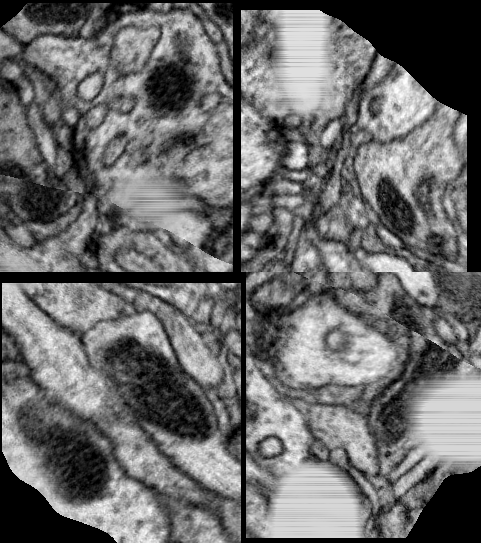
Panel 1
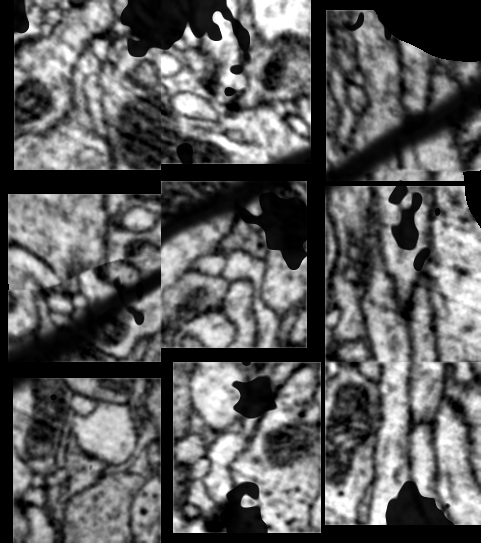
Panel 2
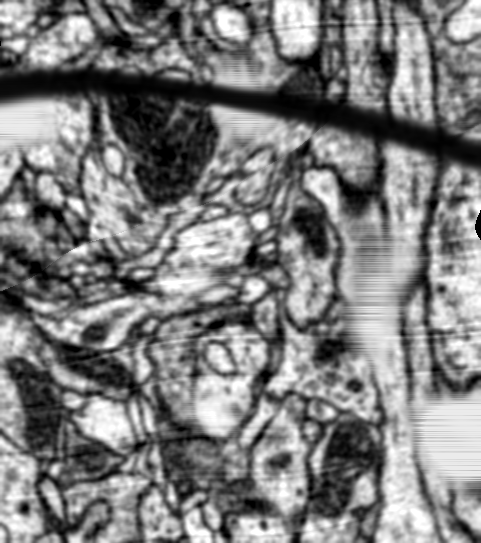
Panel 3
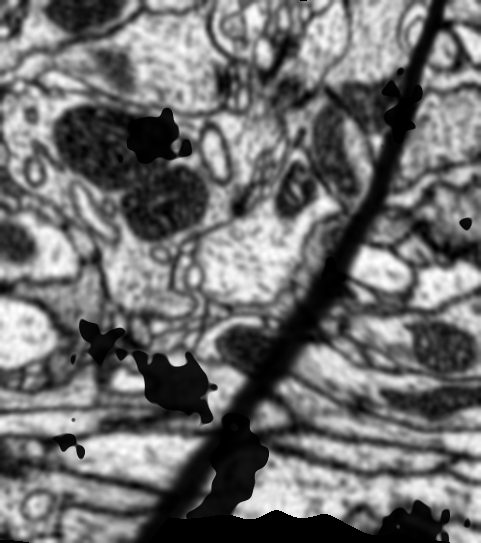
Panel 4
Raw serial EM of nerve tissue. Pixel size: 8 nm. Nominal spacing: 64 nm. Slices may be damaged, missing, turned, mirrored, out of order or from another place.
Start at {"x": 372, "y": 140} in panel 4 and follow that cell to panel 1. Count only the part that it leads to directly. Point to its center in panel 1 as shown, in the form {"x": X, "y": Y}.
{"x": 389, "y": 237}

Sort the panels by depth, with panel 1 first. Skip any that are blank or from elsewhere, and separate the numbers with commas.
1, 3, 2, 4

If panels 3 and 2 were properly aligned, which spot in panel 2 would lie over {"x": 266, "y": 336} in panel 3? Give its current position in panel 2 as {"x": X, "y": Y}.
{"x": 241, "y": 314}

